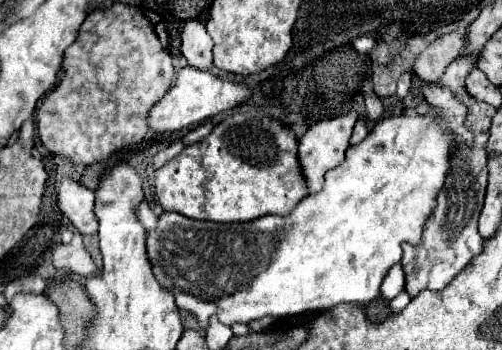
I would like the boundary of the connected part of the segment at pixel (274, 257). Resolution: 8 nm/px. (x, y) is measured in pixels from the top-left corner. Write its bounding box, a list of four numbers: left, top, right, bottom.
[148,83,474,329]

